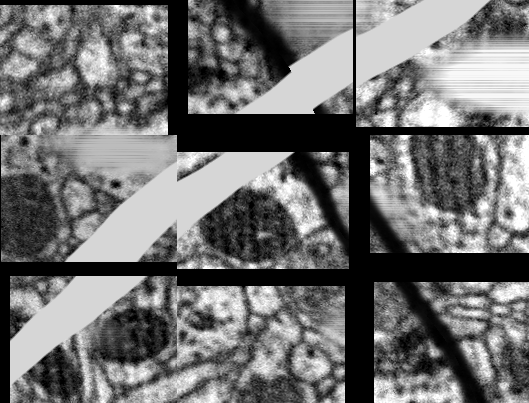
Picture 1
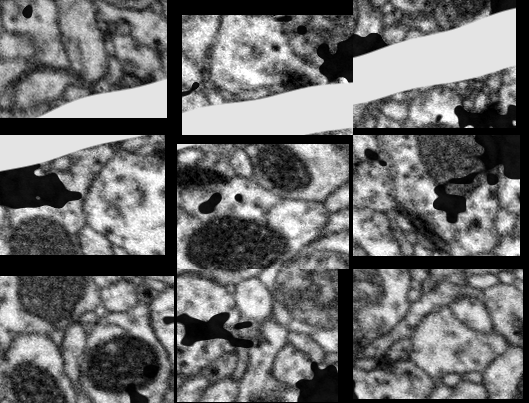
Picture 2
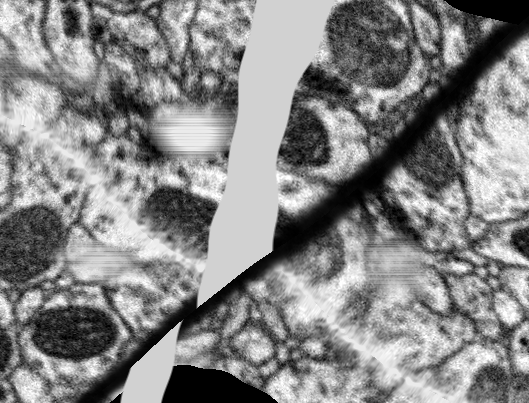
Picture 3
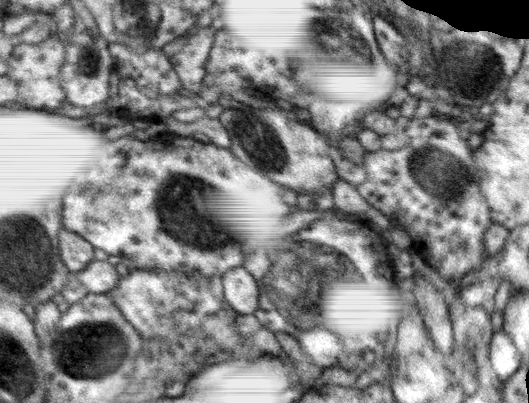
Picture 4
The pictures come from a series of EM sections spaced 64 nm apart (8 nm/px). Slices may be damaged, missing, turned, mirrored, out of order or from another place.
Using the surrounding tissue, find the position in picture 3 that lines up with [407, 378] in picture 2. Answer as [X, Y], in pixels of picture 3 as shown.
[365, 374]

